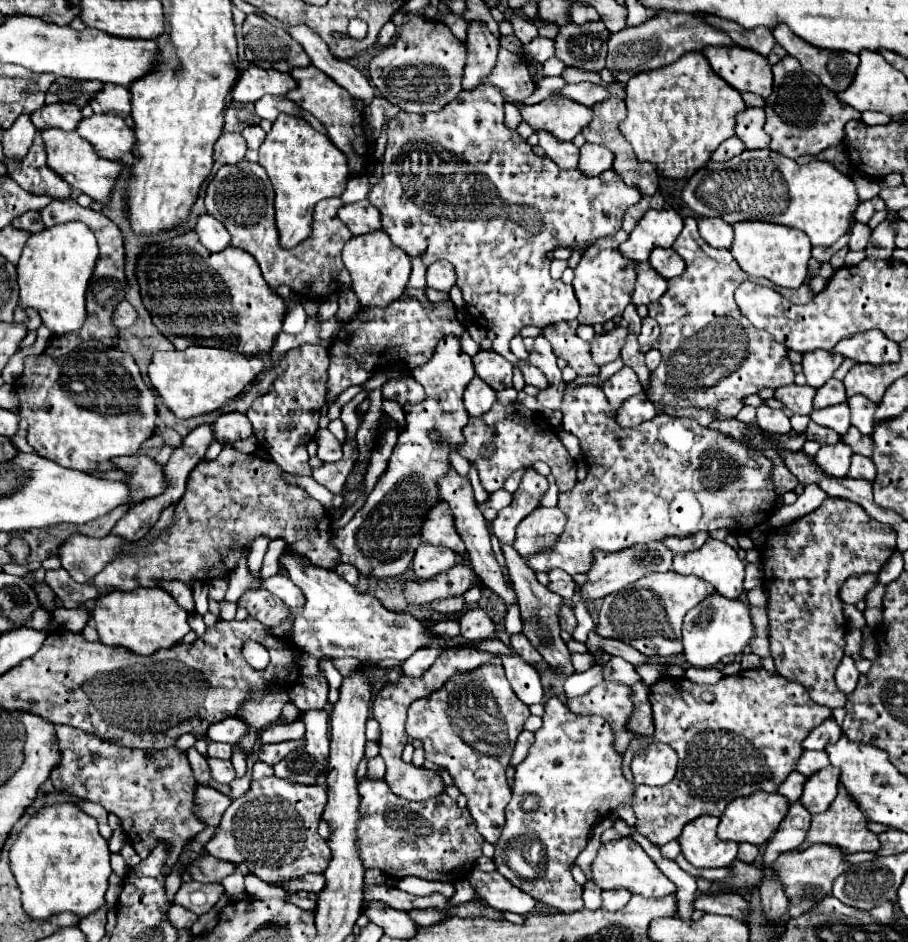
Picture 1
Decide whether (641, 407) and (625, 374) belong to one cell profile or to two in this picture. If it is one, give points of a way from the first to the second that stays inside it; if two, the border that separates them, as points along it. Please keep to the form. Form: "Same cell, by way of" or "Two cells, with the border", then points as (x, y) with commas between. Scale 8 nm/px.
Two cells, with the border (615, 410), (620, 409), (620, 407), (624, 404), (624, 401), (626, 401), (626, 399), (629, 399), (634, 395), (645, 392)

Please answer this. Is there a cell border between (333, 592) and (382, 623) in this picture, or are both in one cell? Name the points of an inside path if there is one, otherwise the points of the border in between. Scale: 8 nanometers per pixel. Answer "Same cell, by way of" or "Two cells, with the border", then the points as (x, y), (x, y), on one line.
Same cell, by way of (371, 626)

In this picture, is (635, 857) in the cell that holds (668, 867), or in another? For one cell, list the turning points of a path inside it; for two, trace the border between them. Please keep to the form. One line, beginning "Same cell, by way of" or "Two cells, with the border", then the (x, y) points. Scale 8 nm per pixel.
Two cells, with the border (631, 837), (642, 846), (642, 849), (652, 858), (658, 869), (674, 883), (676, 886), (674, 894)

